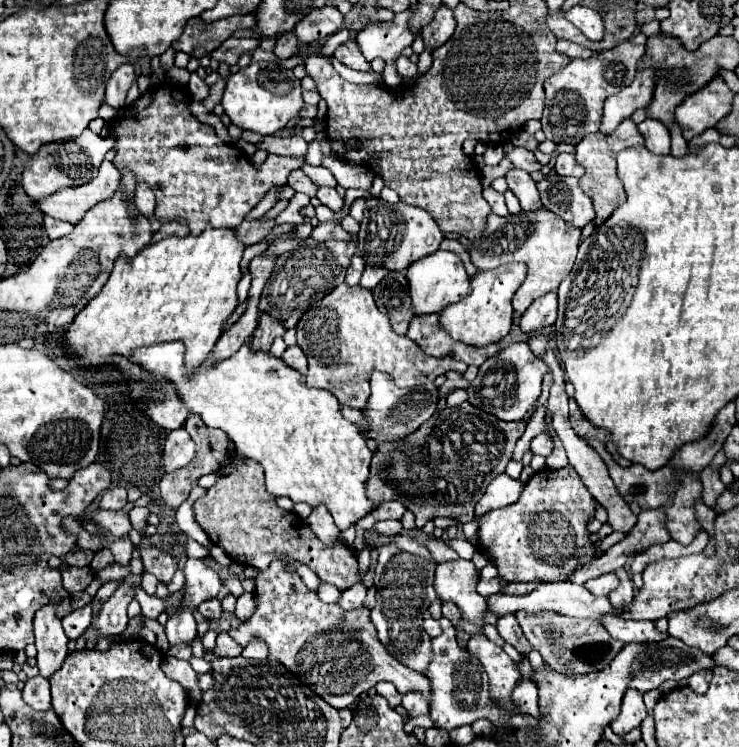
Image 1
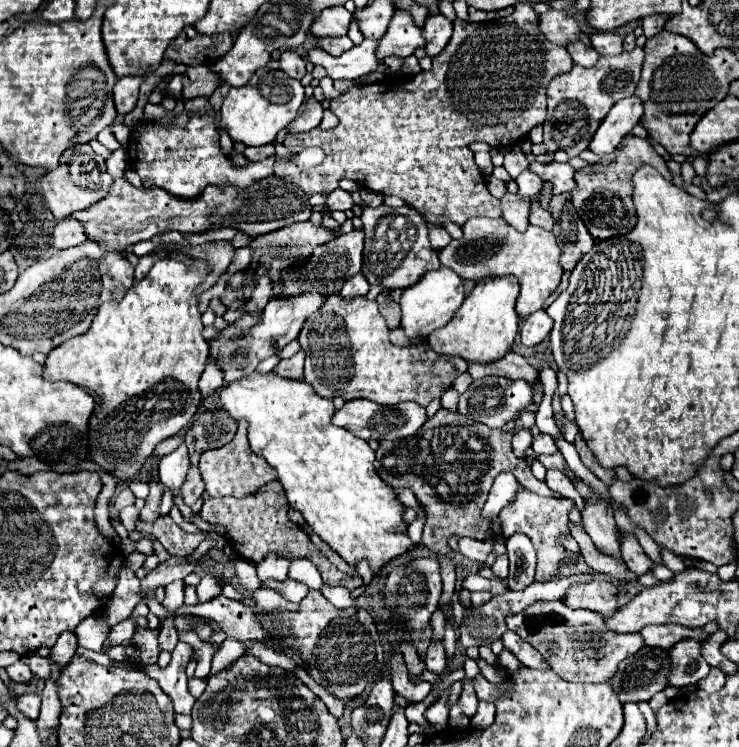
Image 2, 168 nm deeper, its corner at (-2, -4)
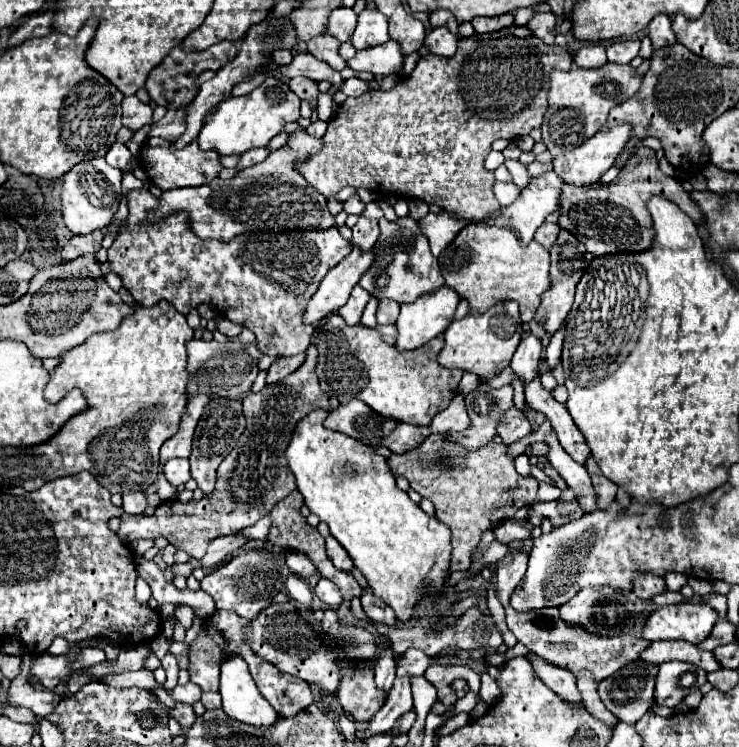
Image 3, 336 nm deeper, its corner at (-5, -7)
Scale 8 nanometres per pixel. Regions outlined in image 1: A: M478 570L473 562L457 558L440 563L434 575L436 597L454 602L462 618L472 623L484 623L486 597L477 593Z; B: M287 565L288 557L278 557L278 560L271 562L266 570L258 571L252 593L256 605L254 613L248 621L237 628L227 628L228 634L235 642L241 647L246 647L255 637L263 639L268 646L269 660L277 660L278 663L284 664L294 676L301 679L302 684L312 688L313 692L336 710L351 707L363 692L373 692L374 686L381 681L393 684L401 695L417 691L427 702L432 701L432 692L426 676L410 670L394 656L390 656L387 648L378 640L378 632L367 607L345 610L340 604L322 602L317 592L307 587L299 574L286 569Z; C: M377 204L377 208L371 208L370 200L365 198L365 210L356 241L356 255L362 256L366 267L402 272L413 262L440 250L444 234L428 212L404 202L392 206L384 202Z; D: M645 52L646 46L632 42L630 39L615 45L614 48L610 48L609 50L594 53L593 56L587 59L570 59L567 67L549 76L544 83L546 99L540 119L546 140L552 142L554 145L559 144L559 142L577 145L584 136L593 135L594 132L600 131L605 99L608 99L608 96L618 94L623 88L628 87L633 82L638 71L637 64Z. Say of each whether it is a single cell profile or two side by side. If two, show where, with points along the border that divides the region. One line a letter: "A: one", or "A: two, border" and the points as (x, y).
A: one
B: one
C: one
D: one

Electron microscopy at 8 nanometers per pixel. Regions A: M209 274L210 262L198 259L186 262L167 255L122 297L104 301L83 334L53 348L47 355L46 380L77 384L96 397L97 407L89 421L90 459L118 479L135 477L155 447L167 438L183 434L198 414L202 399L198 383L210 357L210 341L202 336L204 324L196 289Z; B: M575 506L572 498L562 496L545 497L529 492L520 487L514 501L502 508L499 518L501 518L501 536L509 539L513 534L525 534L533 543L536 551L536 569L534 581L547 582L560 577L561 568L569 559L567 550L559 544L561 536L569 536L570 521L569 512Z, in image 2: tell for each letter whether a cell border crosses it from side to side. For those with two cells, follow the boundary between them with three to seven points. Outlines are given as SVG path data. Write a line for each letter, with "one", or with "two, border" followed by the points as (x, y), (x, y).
A: one
B: one

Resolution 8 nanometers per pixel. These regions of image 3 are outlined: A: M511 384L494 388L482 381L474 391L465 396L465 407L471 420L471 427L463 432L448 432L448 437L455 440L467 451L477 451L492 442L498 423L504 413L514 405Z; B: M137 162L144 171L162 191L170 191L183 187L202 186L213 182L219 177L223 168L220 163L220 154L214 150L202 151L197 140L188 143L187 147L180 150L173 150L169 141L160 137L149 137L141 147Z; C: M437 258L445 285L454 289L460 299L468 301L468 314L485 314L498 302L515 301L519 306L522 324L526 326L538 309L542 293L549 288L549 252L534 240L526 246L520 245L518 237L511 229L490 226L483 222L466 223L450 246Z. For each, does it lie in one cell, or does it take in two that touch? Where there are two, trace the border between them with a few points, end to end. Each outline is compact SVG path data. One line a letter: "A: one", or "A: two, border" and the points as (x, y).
A: one
B: one
C: one

